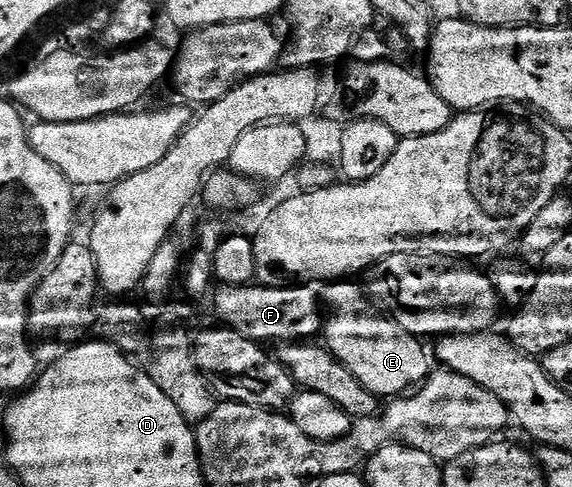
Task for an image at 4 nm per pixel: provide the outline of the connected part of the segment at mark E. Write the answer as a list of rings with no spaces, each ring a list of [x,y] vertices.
[[[335,280],[325,290],[324,302],[329,310],[324,322],[324,345],[368,392],[389,400],[413,391],[426,381],[432,369],[432,358],[418,343],[421,342],[419,335],[409,334],[393,318],[379,312],[367,291],[363,287],[361,290],[354,280]]]

